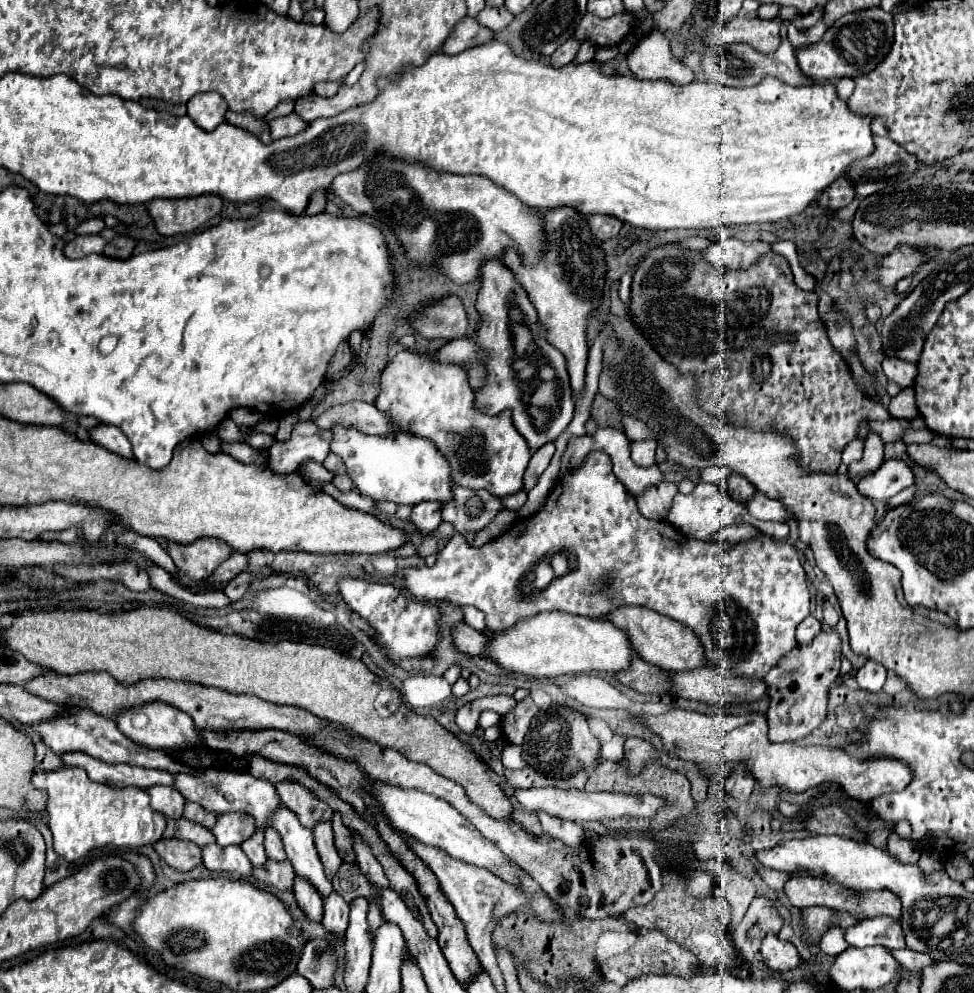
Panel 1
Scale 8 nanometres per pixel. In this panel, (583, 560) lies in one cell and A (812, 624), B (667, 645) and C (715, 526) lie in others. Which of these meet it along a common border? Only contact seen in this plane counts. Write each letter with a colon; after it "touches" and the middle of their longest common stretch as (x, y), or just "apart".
A: touches (797, 626)
B: touches (666, 616)
C: touches (685, 534)

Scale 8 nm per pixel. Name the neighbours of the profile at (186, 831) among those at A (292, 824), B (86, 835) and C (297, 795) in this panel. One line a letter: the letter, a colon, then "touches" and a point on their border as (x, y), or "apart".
A: apart
B: touches (165, 827)
C: apart

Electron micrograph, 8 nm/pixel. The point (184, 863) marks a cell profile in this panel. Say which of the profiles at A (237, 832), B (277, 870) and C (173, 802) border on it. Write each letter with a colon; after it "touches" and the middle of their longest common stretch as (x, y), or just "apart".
A: apart
B: apart
C: apart

